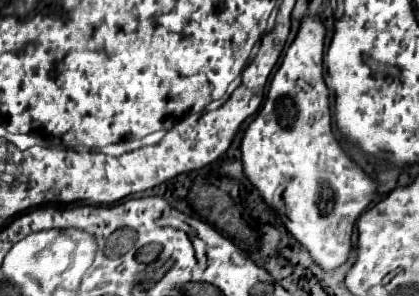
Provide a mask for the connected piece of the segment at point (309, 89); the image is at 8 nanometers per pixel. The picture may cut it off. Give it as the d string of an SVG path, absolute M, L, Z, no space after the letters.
M305 18L297 38L289 46L279 70L275 72L269 84L269 92L261 110L243 134L241 152L245 176L261 192L263 200L277 210L287 230L309 250L313 260L323 270L333 270L347 260L351 252L349 238L353 234L355 220L369 206L377 184L371 176L363 174L363 170L355 166L355 162L351 162L351 158L341 148L339 140L331 134L329 90L323 82L323 38L323 20Z

